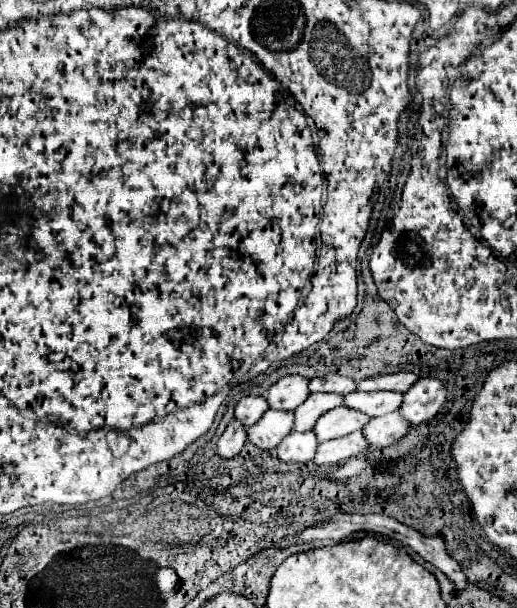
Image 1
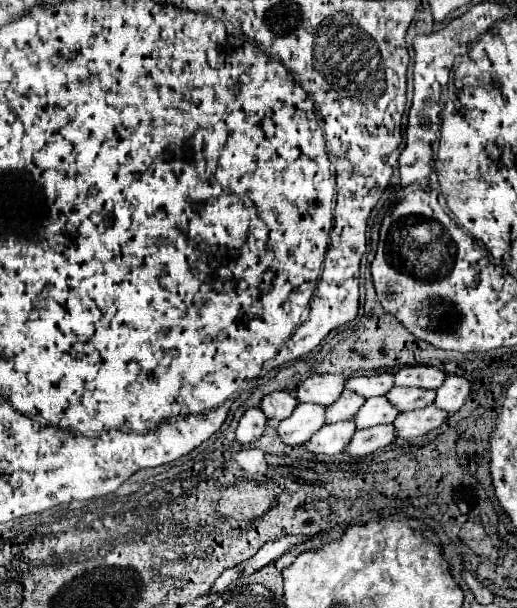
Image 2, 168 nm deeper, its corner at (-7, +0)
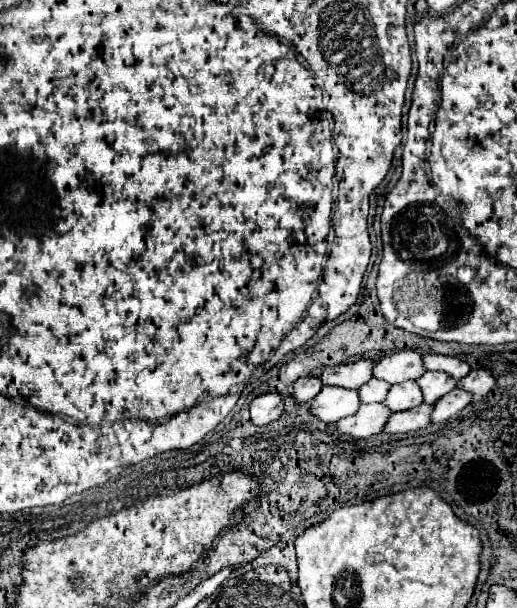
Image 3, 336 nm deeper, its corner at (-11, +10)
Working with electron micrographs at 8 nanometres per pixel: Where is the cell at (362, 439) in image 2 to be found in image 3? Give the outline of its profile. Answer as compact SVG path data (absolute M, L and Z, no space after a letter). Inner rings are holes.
M420 404L412 410L404 410L404 412L394 412L390 416L390 420L384 426L384 432L388 434L396 434L396 432L412 432L412 430L420 430L424 426L430 424L430 416L432 416L432 404Z

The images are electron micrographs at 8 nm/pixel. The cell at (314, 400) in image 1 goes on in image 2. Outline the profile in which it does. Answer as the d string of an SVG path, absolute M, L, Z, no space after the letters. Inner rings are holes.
M344 390L344 394L340 394L340 398L336 402L332 402L328 408L328 414L326 414L326 422L340 422L340 420L350 420L358 408L366 402L364 396L352 392L352 390Z

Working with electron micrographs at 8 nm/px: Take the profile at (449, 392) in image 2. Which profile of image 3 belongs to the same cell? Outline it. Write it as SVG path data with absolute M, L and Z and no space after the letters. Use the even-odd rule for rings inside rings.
M472 370L464 380L458 382L458 388L472 392L476 398L482 398L494 388L494 384L496 380L488 370Z

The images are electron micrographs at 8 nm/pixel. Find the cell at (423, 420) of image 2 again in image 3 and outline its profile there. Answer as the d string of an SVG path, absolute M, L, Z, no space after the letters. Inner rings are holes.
M454 388L452 392L448 392L444 398L440 398L440 400L434 404L432 422L434 422L434 424L446 422L450 416L458 414L458 412L464 410L468 404L472 404L472 400L474 400L472 392L464 392L464 388Z

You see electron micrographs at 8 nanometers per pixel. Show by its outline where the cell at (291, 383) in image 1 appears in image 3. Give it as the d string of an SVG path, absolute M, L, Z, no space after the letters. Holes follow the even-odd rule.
M358 360L352 364L338 364L328 366L322 370L322 382L328 386L342 386L342 388L360 388L372 378L372 368L376 362L372 360Z

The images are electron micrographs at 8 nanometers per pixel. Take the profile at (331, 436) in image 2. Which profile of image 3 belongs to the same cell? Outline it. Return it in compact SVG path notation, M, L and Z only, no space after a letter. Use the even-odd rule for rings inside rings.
M384 402L362 404L356 414L346 416L338 422L338 432L346 432L354 438L370 438L382 432L390 414L392 412Z

